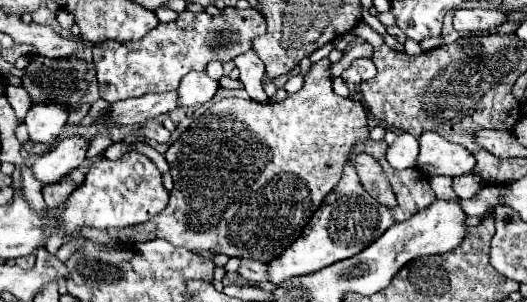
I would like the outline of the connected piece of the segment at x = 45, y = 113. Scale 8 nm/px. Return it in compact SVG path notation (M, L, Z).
M32 105L24 119L24 125L28 127L32 143L54 143L66 125L66 119L68 119L66 109L58 109L58 105Z

